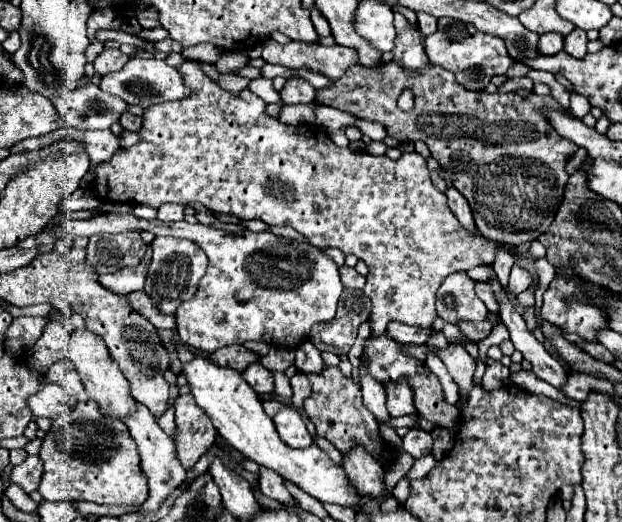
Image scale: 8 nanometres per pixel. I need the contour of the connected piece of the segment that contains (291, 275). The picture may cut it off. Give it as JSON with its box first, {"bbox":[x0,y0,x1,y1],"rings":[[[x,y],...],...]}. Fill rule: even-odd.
{"bbox":[54,213,342,353],"rings":[[[134,213],[98,215],[86,221],[70,221],[70,229],[54,227],[58,241],[66,235],[72,239],[96,233],[150,231],[154,235],[170,235],[198,243],[208,255],[206,275],[198,283],[194,299],[182,303],[176,311],[176,329],[184,345],[210,353],[234,343],[262,341],[270,347],[294,347],[302,343],[312,325],[330,321],[342,293],[338,265],[306,241],[276,237],[262,233],[226,233],[208,225],[190,225],[186,221],[164,223],[158,219],[140,219]],[[256,257],[256,263],[254,263]]]}

